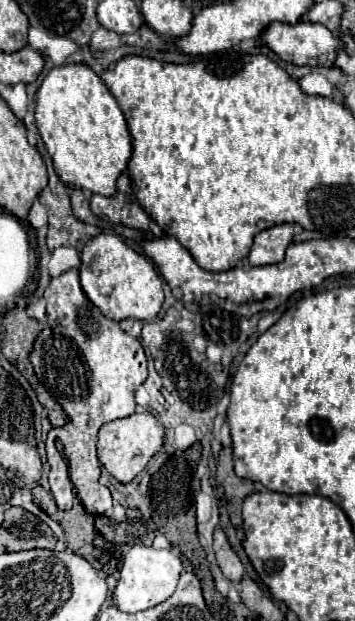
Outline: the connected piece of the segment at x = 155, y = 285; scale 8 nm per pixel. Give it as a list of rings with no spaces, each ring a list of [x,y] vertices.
[[[100,234],[92,238],[82,250],[82,266],[80,266],[80,284],[92,304],[100,308],[104,316],[110,320],[154,320],[164,302],[162,280],[142,254],[134,252],[120,236],[116,234]]]

